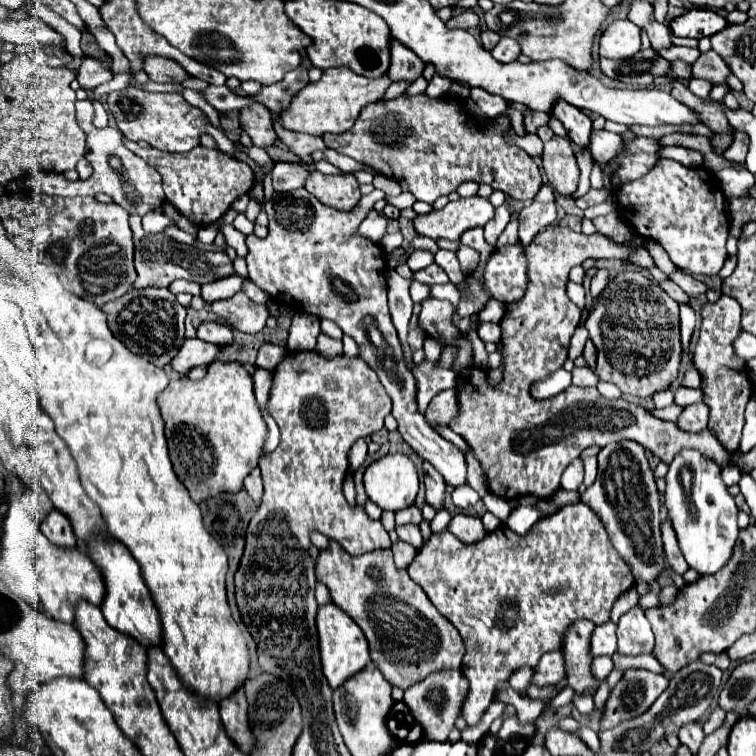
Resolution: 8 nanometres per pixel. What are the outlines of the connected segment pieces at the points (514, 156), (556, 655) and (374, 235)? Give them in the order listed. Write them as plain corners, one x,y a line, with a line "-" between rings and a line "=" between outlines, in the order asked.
418,94
412,98
400,96
390,102
374,102
372,106
366,106
362,110
352,130
344,134
324,134
322,138
328,148
344,156
350,156
358,162
364,162
366,166
376,168
380,174
388,178
406,180
416,200
424,200
428,204
432,204
438,196
448,196
466,180
488,184
494,190
502,190
506,196
516,198
516,200
534,200
538,190
542,188
540,170
536,162
532,160
532,156
504,142
504,132
508,128
510,128
510,122
504,114
496,116
488,126
478,124
478,122
472,126
472,116
462,108
462,104
456,98
442,96
438,100
438,98
428,98
426,94
=
548,652
540,658
540,662
534,668
532,686
544,688
550,684
556,684
564,678
564,658
562,652
=
372,210
372,212
364,218
364,222
358,226
358,234
376,242
378,238
382,238
382,236
386,234
386,218

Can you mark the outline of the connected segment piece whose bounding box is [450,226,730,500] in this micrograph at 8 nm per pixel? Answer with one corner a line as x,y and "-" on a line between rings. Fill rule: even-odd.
548,226
546,230
538,232
532,244
526,248
526,294
520,302
508,306
500,322
504,346
502,382
498,388
490,388
488,372
480,368
468,368
464,374
458,374
460,414
450,426
472,448
492,494
506,500
532,494
546,500
560,488
562,472
582,454
582,450
594,444
606,446
620,440
634,440
642,444
666,464
672,462
676,452
684,448
698,448
702,454
716,458
720,466
728,464
730,454
720,446
712,432
682,432
674,422
662,422
642,406
622,398
602,398
596,388
570,386
562,394
544,402
536,402
530,396
532,380
542,380
562,368
568,358
570,338
580,322
580,308
566,296
570,270
588,258
624,258
624,254
630,252
632,250
624,250
624,246
608,242
608,238
602,234
584,236
562,226
-
530,376
536,378
530,380

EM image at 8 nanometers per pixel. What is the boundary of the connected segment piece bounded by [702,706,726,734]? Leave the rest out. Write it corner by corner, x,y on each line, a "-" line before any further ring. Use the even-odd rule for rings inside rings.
716,706
716,708
712,710
712,714
710,714
710,718
708,718
708,720
704,722
704,726
702,726
704,734
712,734
716,728
720,728
722,722
724,722
724,716
726,716
726,712
724,712
720,706

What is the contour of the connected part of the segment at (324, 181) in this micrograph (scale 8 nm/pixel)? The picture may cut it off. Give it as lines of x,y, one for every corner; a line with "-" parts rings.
310,172
304,188
320,202
336,210
352,210
360,200
360,188
354,174
320,174

